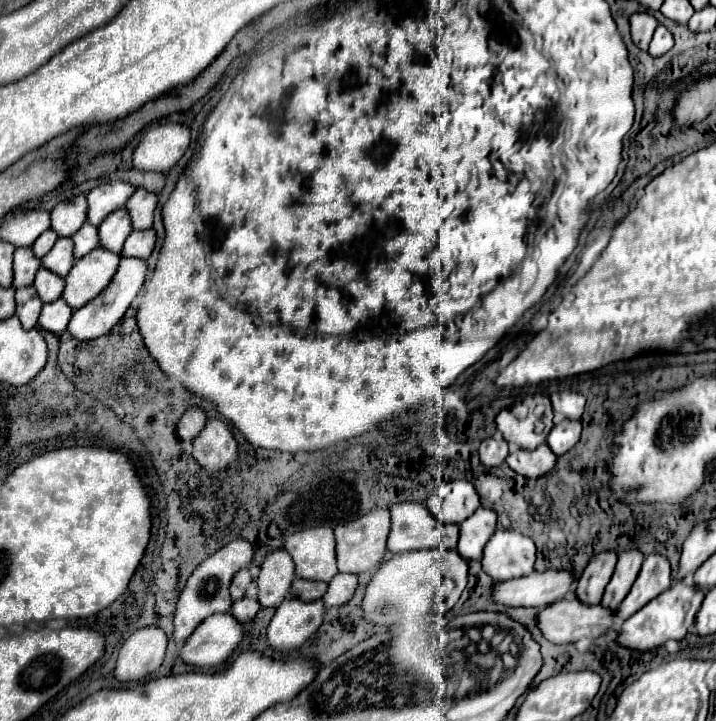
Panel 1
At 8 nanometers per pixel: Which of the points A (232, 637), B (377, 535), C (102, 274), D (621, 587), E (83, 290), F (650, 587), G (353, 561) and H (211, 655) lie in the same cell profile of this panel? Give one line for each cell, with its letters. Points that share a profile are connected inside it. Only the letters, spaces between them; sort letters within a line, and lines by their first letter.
A H
B G
C E
D
F

